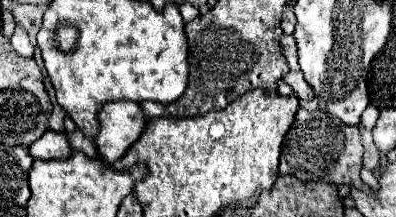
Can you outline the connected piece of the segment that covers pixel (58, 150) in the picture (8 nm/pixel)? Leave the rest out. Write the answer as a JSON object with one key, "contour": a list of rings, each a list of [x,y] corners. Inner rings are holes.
{"contour":[[[47,130],[45,136],[41,136],[41,140],[33,142],[29,146],[29,152],[35,158],[69,158],[73,154],[73,148],[69,148],[69,142],[65,140],[65,132],[53,132]]]}

